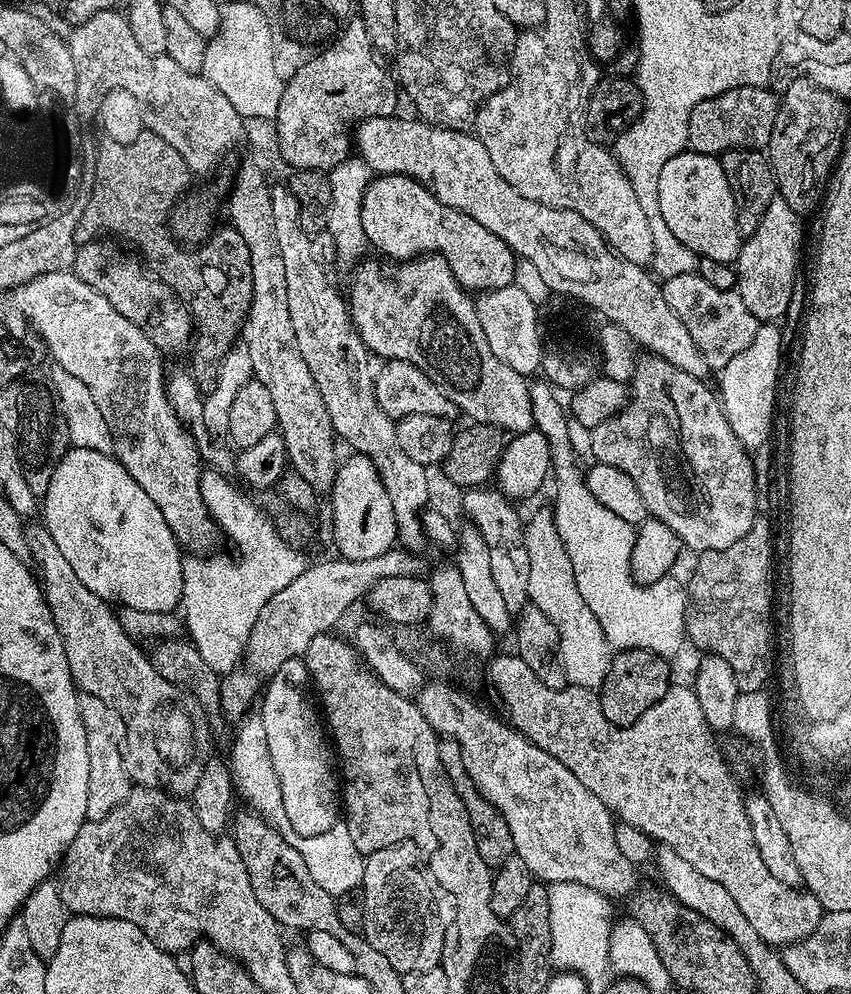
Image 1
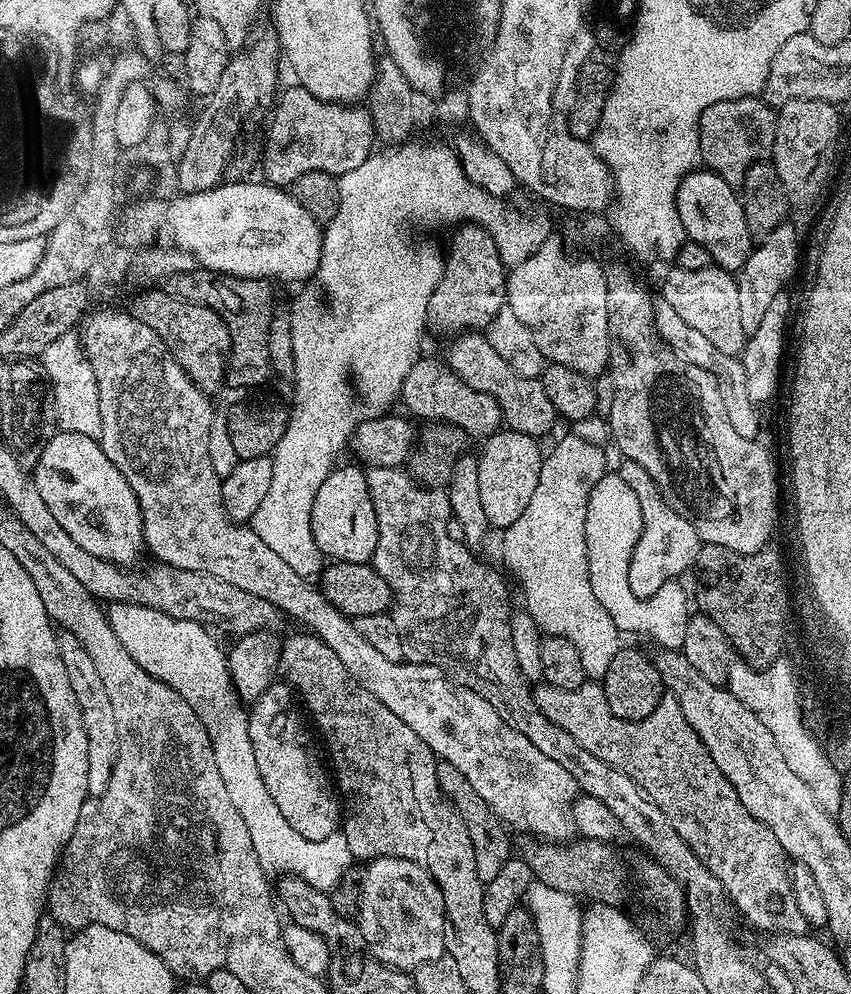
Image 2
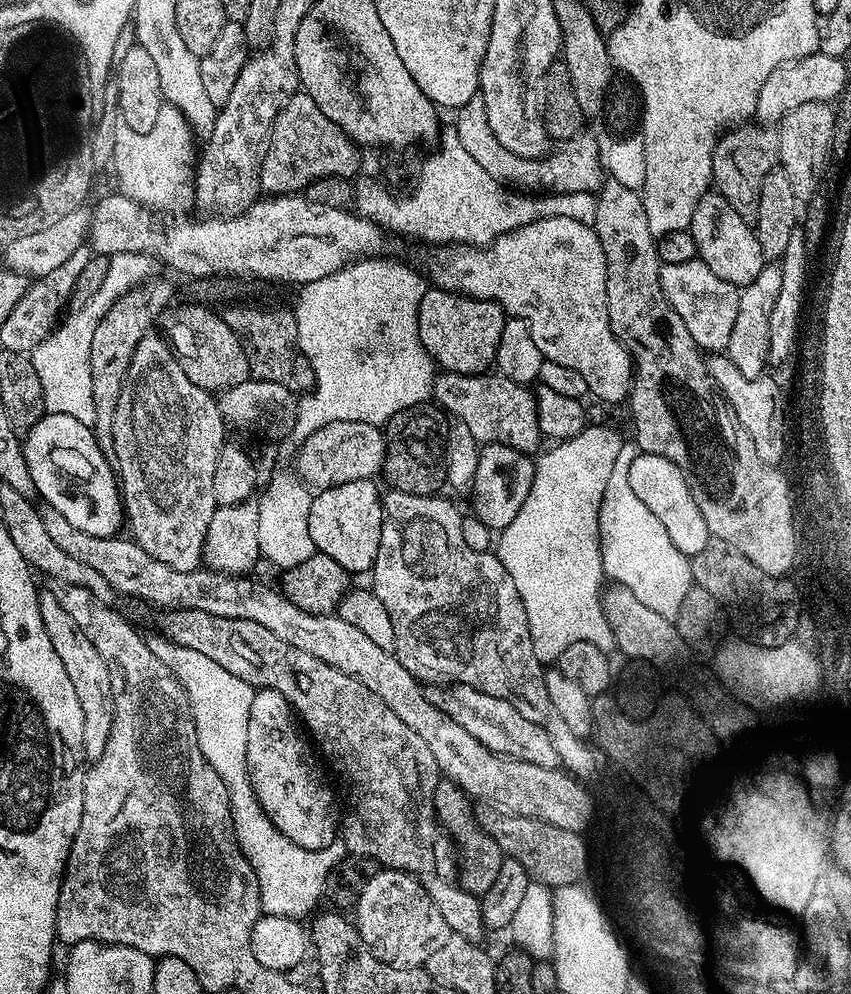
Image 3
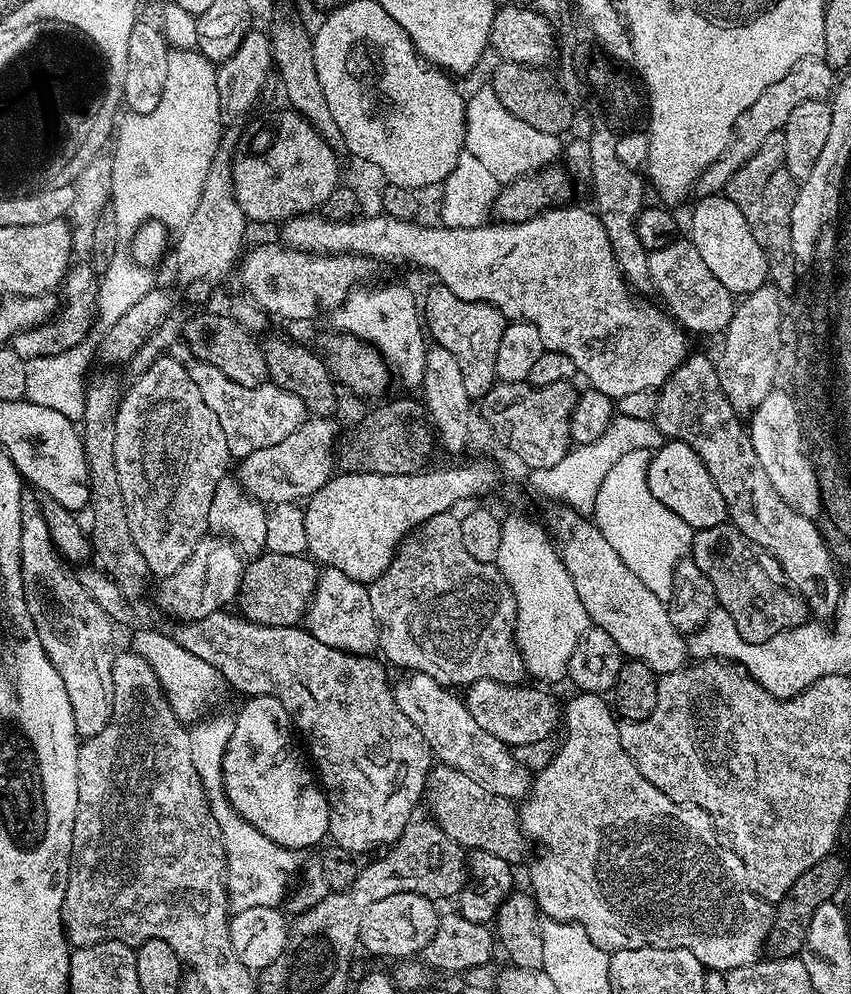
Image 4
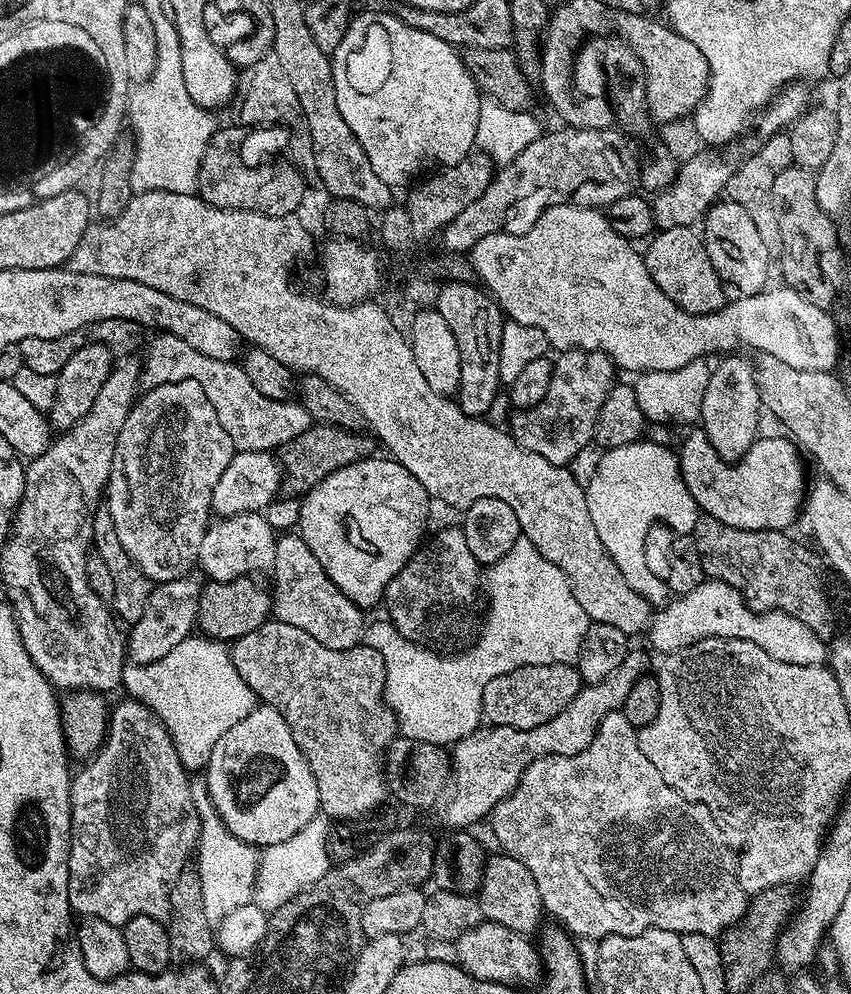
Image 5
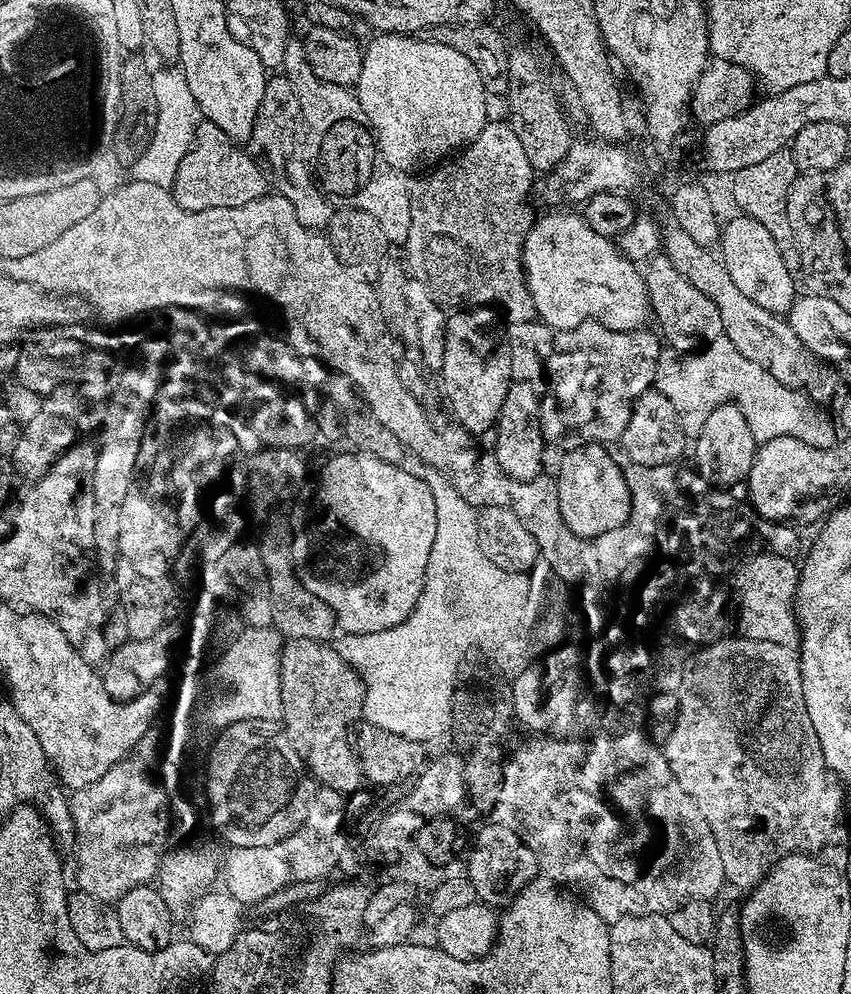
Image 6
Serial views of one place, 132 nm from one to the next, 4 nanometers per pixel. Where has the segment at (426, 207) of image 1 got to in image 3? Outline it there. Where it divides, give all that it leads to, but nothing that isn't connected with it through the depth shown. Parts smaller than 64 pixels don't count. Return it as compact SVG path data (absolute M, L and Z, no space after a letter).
M432 286L425 291L416 313L422 346L426 346L433 361L443 371L474 376L487 373L495 365L498 338L502 338L502 326L506 319L501 304Z

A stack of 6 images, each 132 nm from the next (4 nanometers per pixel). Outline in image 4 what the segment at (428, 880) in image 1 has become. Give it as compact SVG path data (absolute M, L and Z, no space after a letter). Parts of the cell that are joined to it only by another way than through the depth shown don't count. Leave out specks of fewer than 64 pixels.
M413 892L383 896L368 907L360 923L359 943L363 951L365 948L376 956L396 956L395 958L412 958L423 953L430 938L434 938L436 927L440 925L436 908L433 901Z

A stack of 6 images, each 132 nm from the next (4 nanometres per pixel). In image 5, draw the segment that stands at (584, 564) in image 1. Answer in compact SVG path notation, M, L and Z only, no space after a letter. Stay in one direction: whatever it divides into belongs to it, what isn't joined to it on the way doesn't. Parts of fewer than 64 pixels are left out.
M644 438L635 444L610 448L599 454L600 461L592 477L586 480L584 490L586 506L590 506L590 522L594 522L594 530L598 530L602 546L606 546L606 554L610 554L614 566L622 570L626 583L642 594L648 604L663 605L670 593L657 569L650 563L644 543L657 523L656 516L663 514L664 504L668 504L669 510L680 516L697 511L697 504L686 491L680 475L680 457L672 448L653 444Z

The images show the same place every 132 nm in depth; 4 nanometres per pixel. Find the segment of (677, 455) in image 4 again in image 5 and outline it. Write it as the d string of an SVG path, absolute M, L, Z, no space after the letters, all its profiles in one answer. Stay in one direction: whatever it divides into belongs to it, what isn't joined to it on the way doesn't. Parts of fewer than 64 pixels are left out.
M703 427L687 432L690 433L681 439L678 448L680 475L686 491L705 515L735 529L755 532L791 529L799 512L801 515L808 489L802 454L793 439L782 434L757 437L740 461L730 463L716 453Z

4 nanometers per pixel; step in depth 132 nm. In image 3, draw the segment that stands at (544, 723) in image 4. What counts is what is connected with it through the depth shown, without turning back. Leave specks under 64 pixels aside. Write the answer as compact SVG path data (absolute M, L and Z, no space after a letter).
M450 684L447 686L436 686L433 692L427 693L428 701L438 710L442 710L466 734L472 734L478 738L482 746L486 746L491 752L499 756L512 756L516 760L534 762L534 766L557 767L556 751L550 742L550 736L546 734L540 724L530 722L530 718L522 718L510 702L502 698L494 698L482 690L474 690L465 684Z

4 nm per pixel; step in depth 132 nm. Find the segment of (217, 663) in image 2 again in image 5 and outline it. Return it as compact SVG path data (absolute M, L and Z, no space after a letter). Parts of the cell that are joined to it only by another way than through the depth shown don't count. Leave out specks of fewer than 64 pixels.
M192 774L188 781L190 802L194 802L194 814L198 814L200 819L200 838L194 853L194 871L202 886L202 906L206 922L215 926L222 918L226 918L230 910L236 910L238 906L251 901L252 892L256 888L260 852L256 845L242 842L242 838L230 834L226 822L222 822L210 798L207 775Z

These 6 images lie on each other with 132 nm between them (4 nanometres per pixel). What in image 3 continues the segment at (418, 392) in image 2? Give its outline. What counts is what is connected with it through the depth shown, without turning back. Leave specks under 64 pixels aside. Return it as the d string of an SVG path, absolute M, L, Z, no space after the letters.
M441 371L432 381L431 399L449 417L452 415L452 418L465 425L480 446L502 444L519 452L532 454L539 449L539 442L542 442L533 389L505 376L499 374L471 376Z

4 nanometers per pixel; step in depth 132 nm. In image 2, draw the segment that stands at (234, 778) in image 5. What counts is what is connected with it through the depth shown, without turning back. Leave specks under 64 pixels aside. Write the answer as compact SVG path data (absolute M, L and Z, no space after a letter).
M273 682L248 712L248 729L262 782L266 782L266 790L270 790L270 798L274 798L278 810L282 810L282 818L286 818L302 838L321 840L330 838L330 834L341 827L342 800L318 747L317 733L306 716L304 721L303 715L292 685Z

